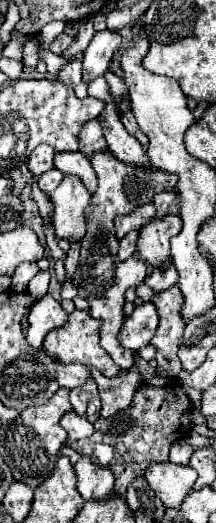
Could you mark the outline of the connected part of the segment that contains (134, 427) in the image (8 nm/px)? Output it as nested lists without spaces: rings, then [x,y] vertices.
[[[156,375],[138,387],[138,391],[132,399],[132,405],[128,409],[124,409],[108,419],[100,417],[94,423],[92,437],[67,445],[71,448],[74,447],[80,455],[94,455],[92,453],[94,443],[112,445],[114,459],[108,467],[116,477],[116,493],[124,495],[128,485],[134,479],[142,477],[150,463],[166,461],[172,441],[186,437],[188,431],[190,431],[190,401],[188,401],[184,389],[180,387],[180,383],[176,379],[166,379],[166,377]]]

